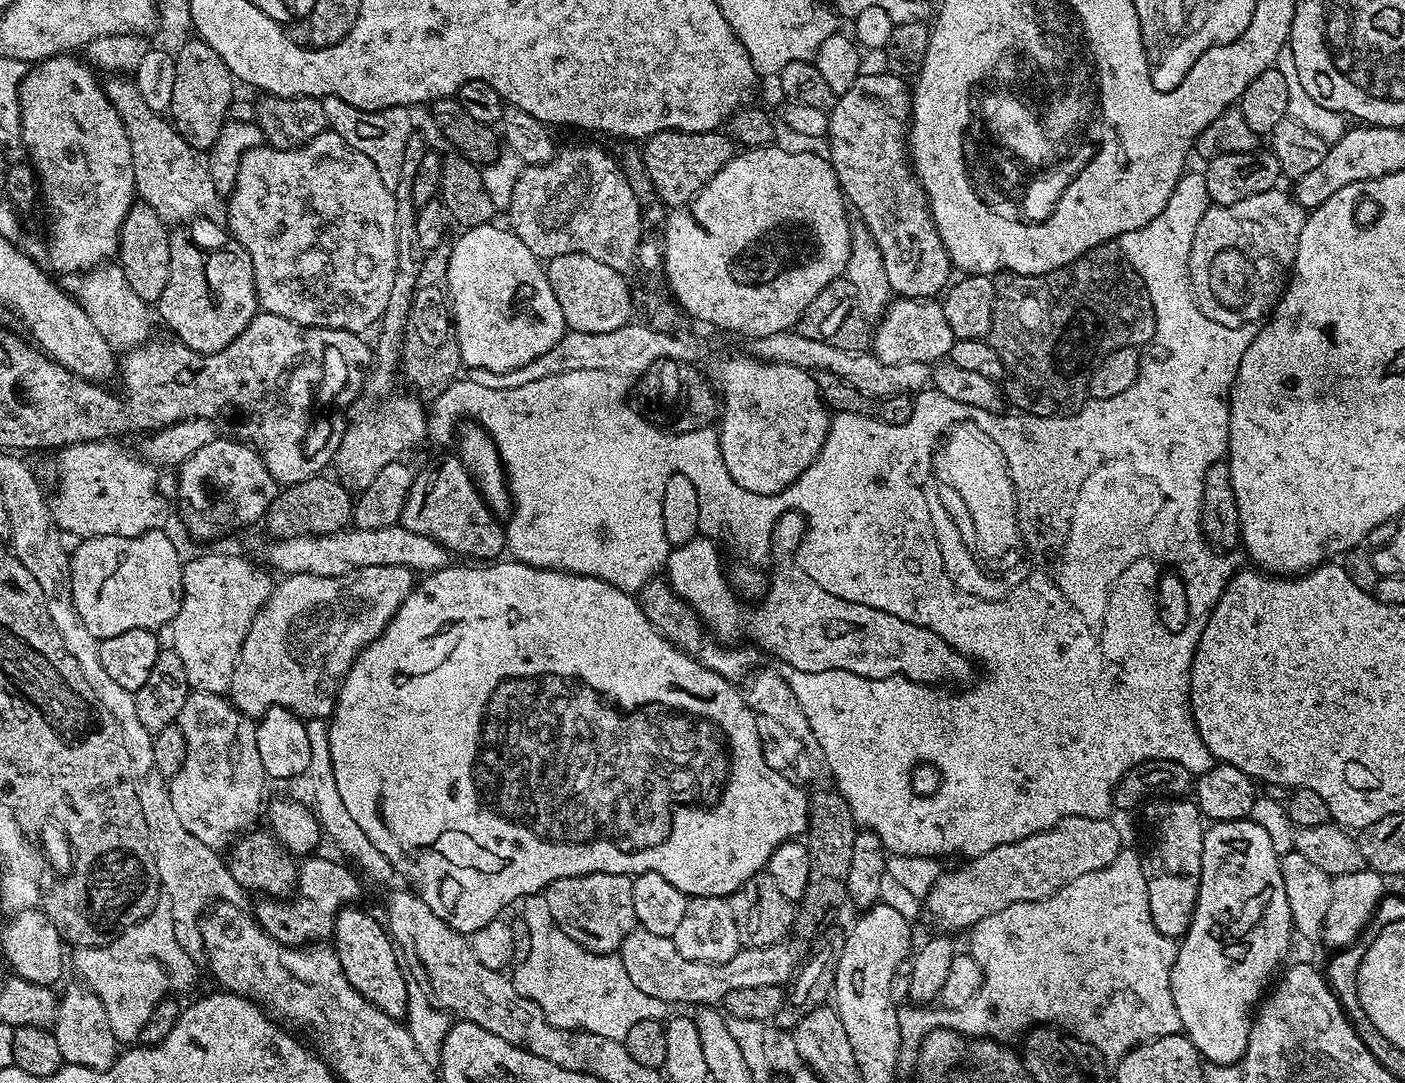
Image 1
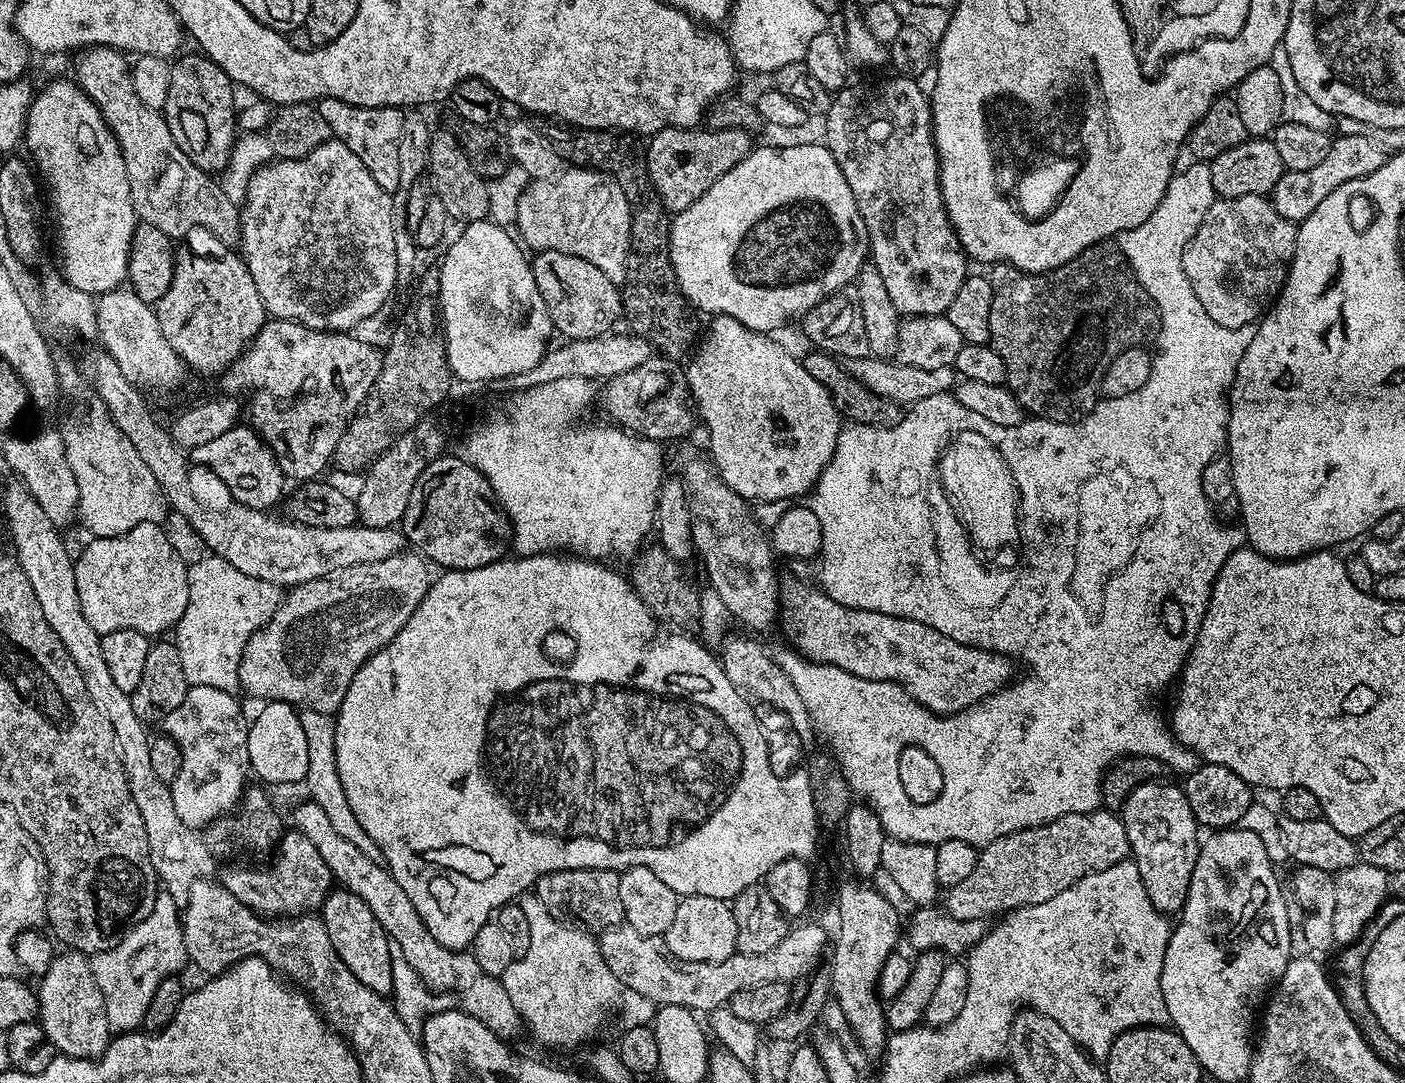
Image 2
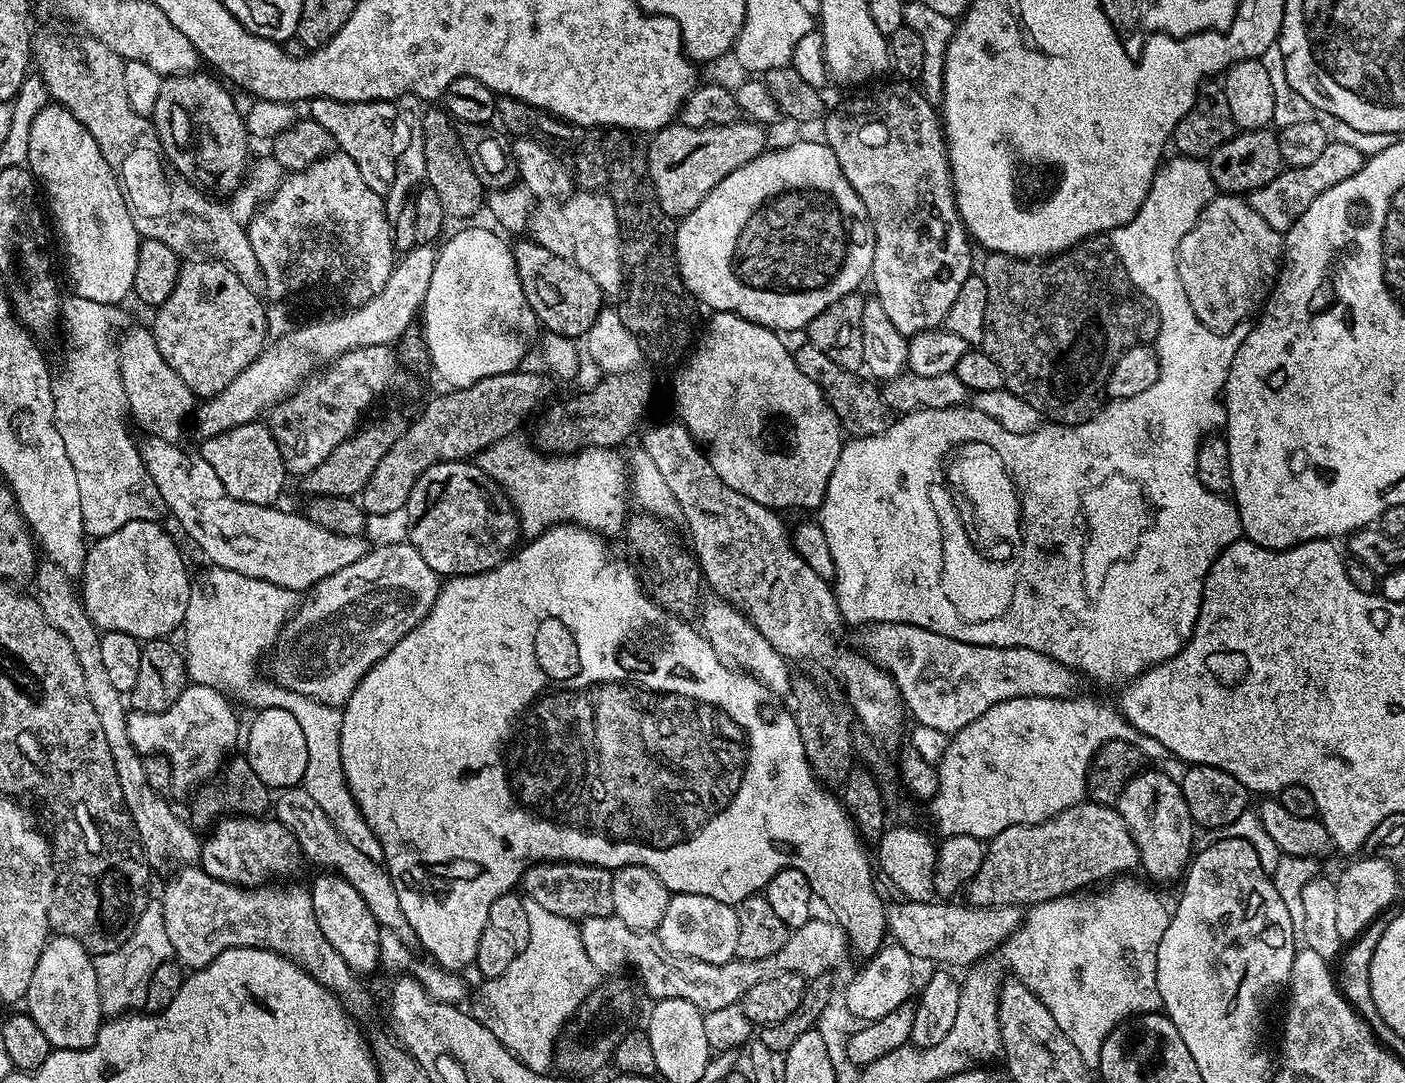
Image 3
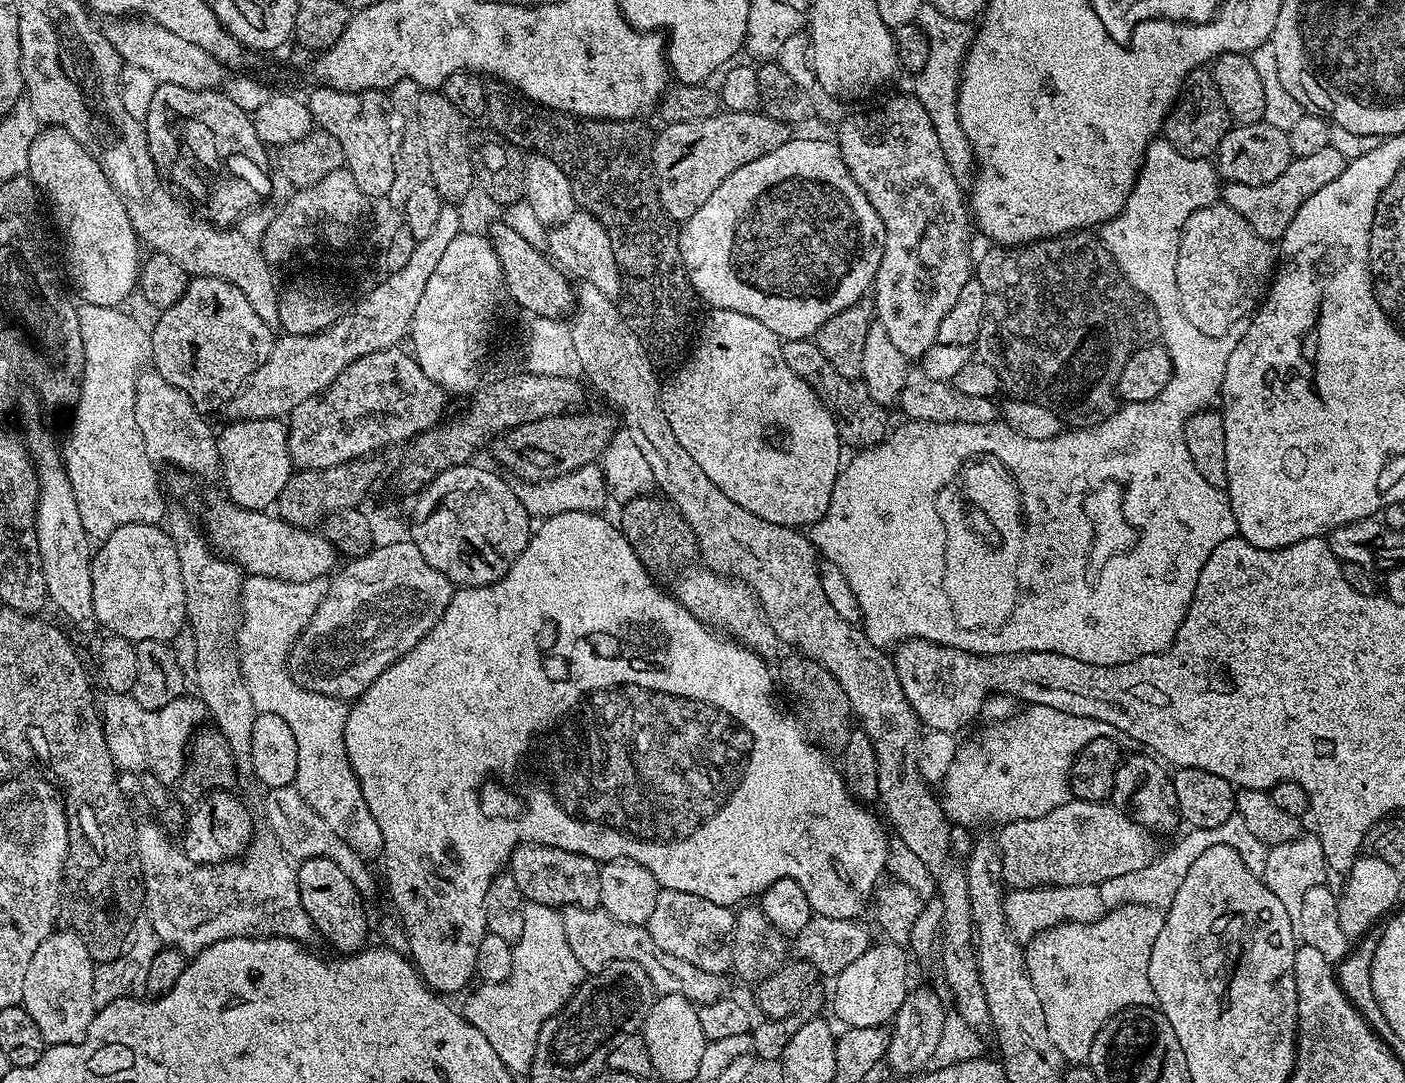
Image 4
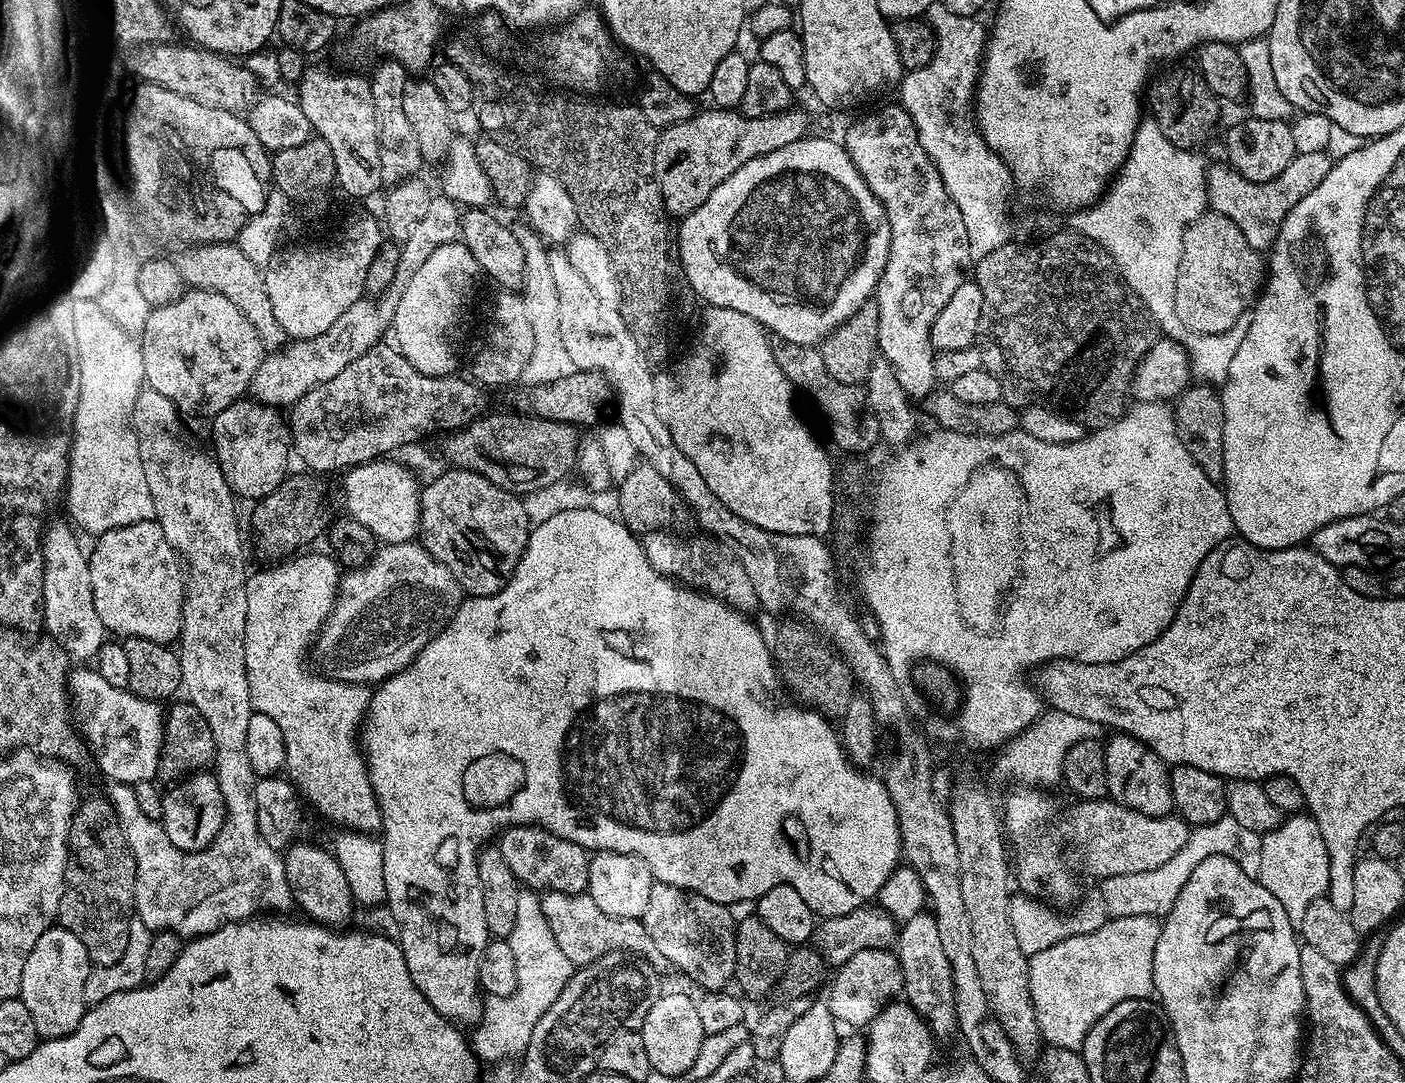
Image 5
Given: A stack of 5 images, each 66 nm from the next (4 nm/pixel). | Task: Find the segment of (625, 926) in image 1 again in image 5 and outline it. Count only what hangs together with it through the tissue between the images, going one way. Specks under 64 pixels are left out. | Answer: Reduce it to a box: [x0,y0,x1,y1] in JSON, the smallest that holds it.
[498,826,592,896]

